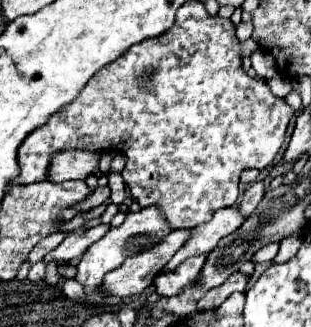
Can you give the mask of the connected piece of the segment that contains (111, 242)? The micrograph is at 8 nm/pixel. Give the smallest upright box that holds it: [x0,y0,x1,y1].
[76,206,174,304]

